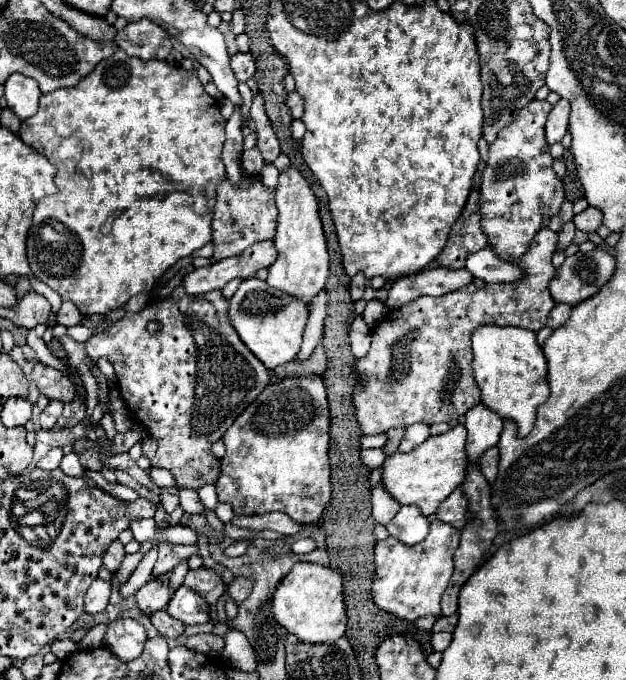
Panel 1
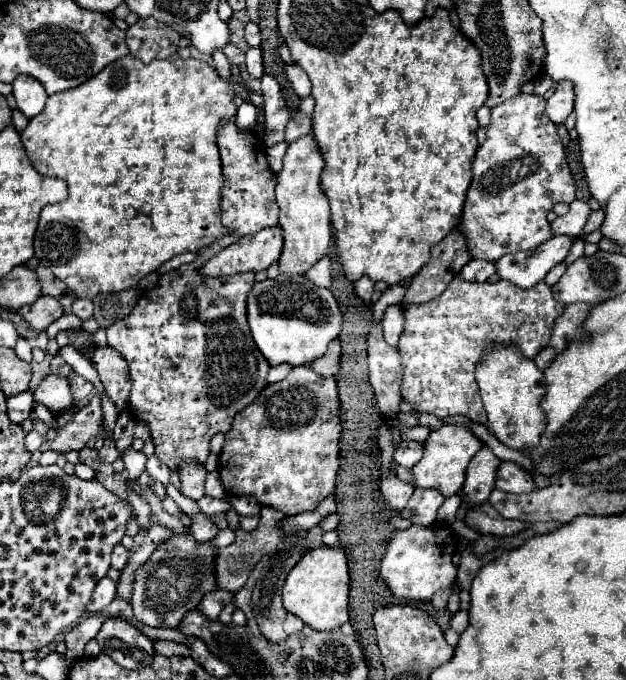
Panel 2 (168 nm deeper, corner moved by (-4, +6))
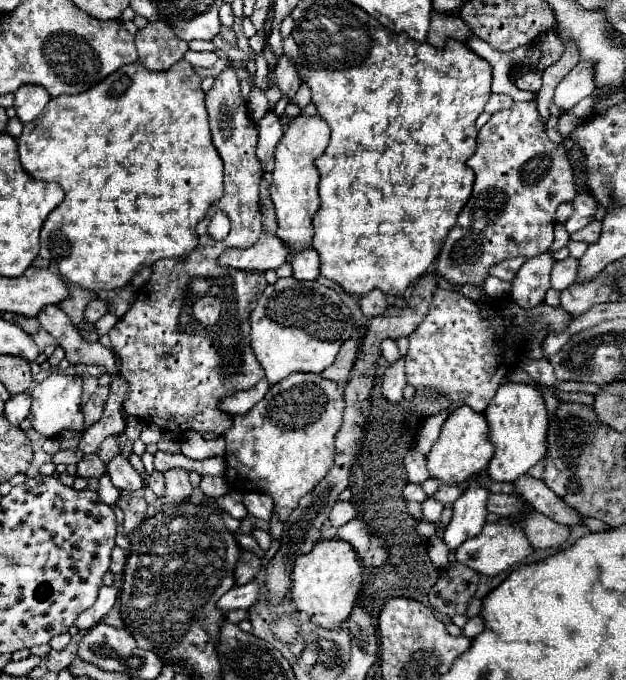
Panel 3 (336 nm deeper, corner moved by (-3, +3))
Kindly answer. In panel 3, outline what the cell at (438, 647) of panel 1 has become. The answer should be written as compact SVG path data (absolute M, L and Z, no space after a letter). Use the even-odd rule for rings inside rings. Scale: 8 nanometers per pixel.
M474 617L474 619L468 619L468 623L464 625L464 629L462 629L462 633L466 635L466 637L476 637L476 635L480 635L482 633L482 629L484 629L484 625L482 625L482 619L480 617Z

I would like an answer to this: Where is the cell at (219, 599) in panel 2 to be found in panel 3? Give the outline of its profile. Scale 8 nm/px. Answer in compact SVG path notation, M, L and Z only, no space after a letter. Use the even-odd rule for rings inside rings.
M250 581L242 587L234 585L228 593L224 593L218 599L218 609L222 613L228 613L232 609L250 609L256 599L258 599L258 583L256 581Z

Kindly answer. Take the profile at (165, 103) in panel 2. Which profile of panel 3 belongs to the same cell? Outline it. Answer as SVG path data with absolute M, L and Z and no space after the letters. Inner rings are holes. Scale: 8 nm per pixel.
M184 59L178 61L178 65L172 65L168 71L148 71L140 63L130 63L124 65L122 69L114 71L110 77L94 85L92 89L78 93L78 95L60 95L52 99L40 117L34 123L26 123L22 135L18 137L18 153L20 153L20 163L28 171L30 177L38 181L56 181L64 189L66 197L62 205L58 205L44 221L44 227L40 231L40 257L48 259L50 263L56 265L58 273L64 275L72 285L78 285L80 289L86 291L100 291L100 289L120 289L132 281L132 277L142 271L144 267L150 267L154 261L164 259L164 257L182 257L188 255L196 245L198 245L198 235L196 235L196 225L202 221L208 213L208 209L222 197L222 159L212 145L210 139L210 129L208 129L208 113L204 107L204 91L200 87L200 77L192 69L190 63Z

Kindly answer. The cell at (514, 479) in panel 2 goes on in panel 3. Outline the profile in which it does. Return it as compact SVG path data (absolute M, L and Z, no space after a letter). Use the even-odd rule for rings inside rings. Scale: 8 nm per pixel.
M522 475L512 485L518 491L518 495L522 495L534 509L538 509L546 517L554 519L556 523L580 525L580 513L574 511L572 507L568 507L542 481L538 481L538 479L530 477L530 475Z

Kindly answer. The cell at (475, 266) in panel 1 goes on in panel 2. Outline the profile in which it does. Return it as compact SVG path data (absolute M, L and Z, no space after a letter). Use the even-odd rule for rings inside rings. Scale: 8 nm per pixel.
M553 236L535 250L503 256L499 262L495 262L497 274L501 276L501 280L509 280L519 288L529 290L537 282L541 282L555 264L565 260L569 248L569 236Z

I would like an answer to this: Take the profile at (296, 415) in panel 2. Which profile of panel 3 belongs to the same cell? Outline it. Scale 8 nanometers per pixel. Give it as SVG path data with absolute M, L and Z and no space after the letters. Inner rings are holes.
M292 373L282 379L278 385L272 385L262 401L258 401L246 415L236 415L232 429L224 433L226 439L226 483L234 491L260 491L268 493L274 499L274 511L282 521L290 517L290 513L298 507L298 501L322 481L328 471L334 467L334 437L342 425L344 397L342 389L320 375L312 373Z

